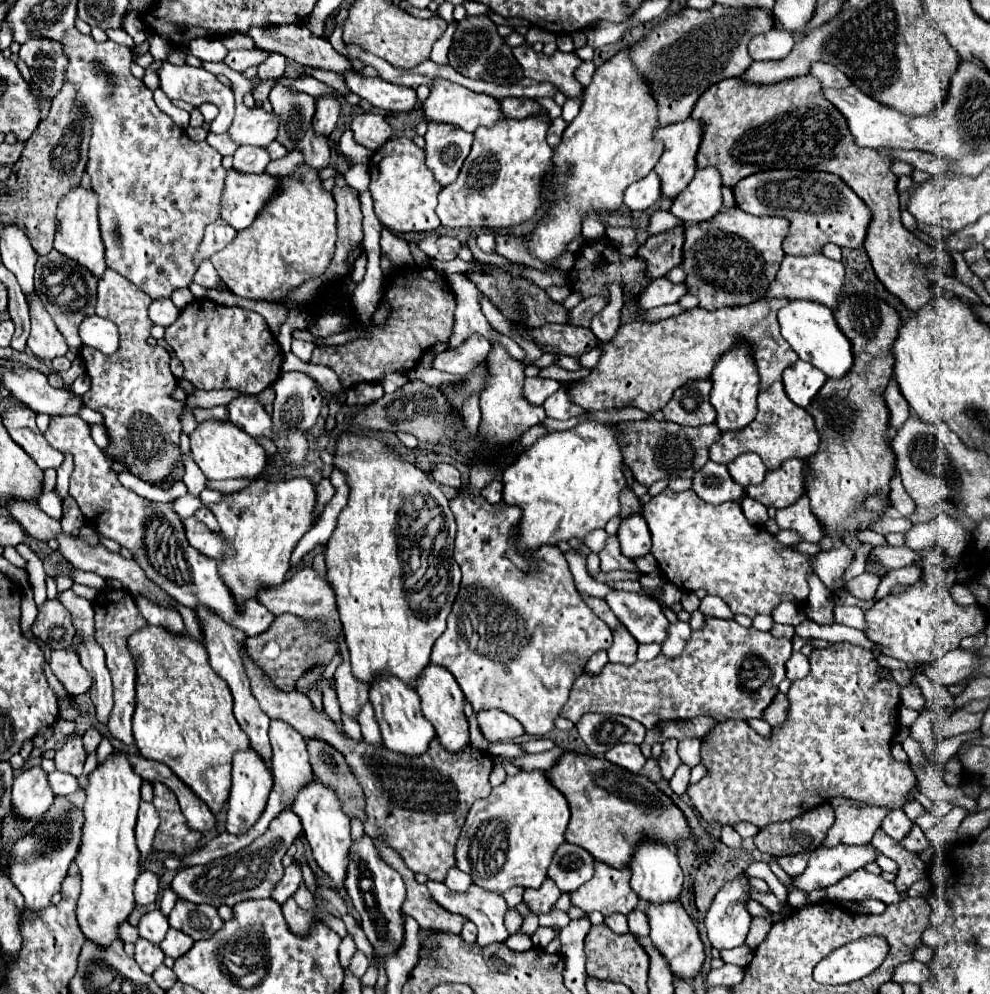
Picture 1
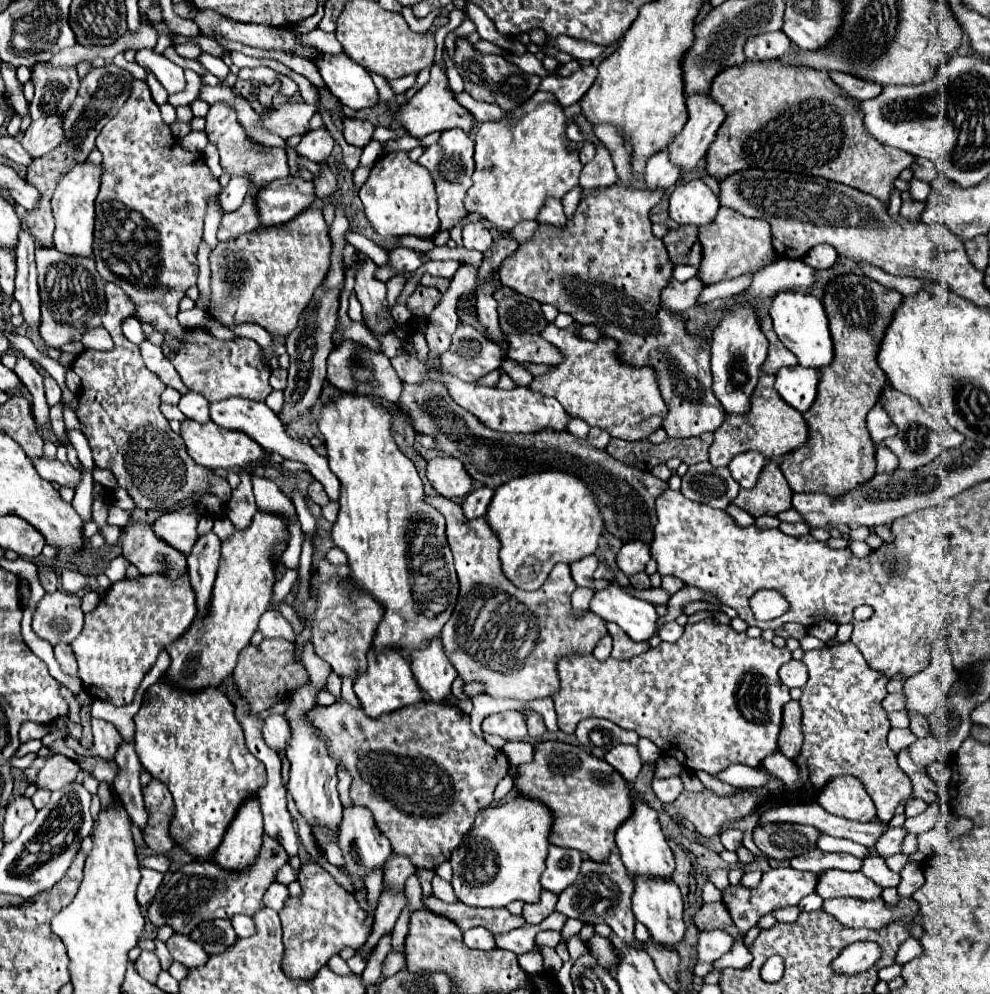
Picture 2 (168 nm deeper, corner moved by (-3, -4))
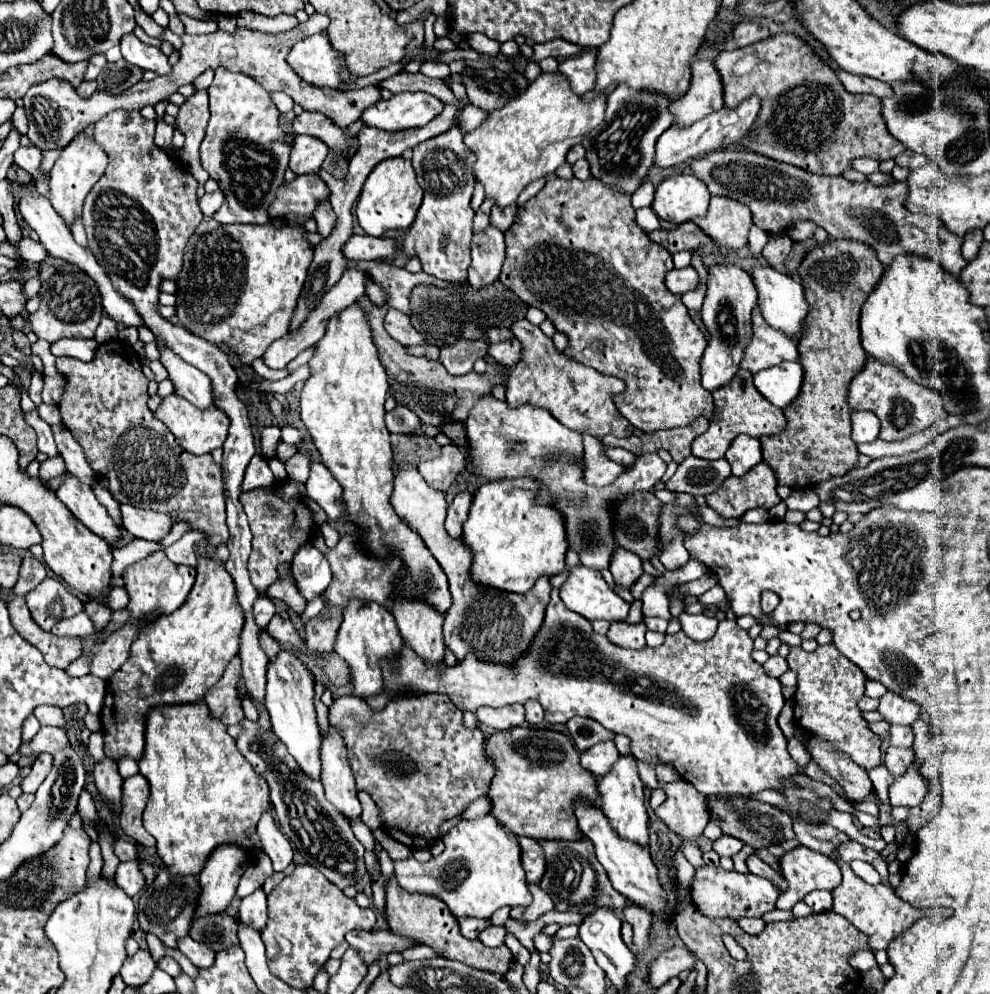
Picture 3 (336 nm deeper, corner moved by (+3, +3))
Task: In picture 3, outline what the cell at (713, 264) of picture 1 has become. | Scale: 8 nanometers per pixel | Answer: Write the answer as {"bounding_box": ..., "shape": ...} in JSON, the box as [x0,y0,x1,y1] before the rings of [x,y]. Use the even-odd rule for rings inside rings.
{"bounding_box":[692,198,752,250],"shape":[[[712,198],[708,214],[692,220],[716,246],[728,250],[742,250],[748,244],[748,232],[752,228],[752,212],[744,204],[730,198]]]}

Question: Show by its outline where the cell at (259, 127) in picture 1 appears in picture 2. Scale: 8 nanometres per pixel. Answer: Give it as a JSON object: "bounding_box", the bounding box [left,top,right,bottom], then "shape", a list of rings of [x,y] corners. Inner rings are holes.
{"bounding_box":[262,103,314,139],"shape":[[[284,103],[282,107],[270,107],[270,113],[262,117],[262,125],[282,139],[288,139],[292,135],[306,135],[310,131],[310,119],[314,115],[314,105]]]}

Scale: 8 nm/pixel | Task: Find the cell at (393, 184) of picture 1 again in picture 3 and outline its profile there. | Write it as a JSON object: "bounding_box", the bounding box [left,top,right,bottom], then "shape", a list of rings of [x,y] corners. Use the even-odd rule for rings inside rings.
{"bounding_box":[356,158,424,236],"shape":[[[386,158],[376,164],[366,178],[356,202],[356,216],[368,236],[382,236],[386,230],[392,228],[410,228],[416,220],[422,198],[424,190],[416,180],[412,162],[404,158]]]}

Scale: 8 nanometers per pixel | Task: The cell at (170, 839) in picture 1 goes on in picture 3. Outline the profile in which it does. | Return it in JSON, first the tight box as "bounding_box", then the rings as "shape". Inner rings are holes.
{"bounding_box":[120,774,156,846],"shape":[[[142,774],[130,776],[122,784],[122,812],[120,812],[120,828],[140,846],[154,846],[156,840],[146,832],[142,824],[142,812],[146,808],[150,796],[150,784]]]}

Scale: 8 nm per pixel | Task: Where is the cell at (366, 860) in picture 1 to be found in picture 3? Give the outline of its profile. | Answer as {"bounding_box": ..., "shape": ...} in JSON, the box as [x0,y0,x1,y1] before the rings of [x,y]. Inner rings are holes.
{"bounding_box":[322,728,362,820],"shape":[[[330,728],[330,734],[322,738],[322,784],[326,800],[338,808],[348,820],[362,818],[362,806],[350,772],[346,746],[342,736]]]}

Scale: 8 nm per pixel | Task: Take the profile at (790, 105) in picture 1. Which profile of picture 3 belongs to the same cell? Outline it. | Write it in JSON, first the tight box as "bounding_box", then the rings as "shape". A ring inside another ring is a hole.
{"bounding_box":[714,34,906,176],"shape":[[[776,34],[766,38],[764,42],[750,44],[746,48],[722,50],[714,60],[714,66],[722,78],[726,108],[736,108],[742,100],[750,96],[758,96],[762,102],[754,126],[750,128],[748,136],[742,140],[742,148],[750,152],[798,166],[812,174],[840,176],[842,172],[852,168],[852,160],[856,158],[874,158],[878,162],[884,162],[888,158],[896,158],[906,150],[906,146],[900,140],[894,140],[888,134],[886,122],[880,114],[880,98],[870,94],[846,92],[836,72],[828,64],[824,64],[794,34]]]}

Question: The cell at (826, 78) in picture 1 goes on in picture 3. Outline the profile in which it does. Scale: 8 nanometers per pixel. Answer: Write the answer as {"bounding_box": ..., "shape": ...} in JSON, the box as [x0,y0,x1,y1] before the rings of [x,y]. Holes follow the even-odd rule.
{"bounding_box":[836,70,892,98],"shape":[[[836,70],[836,74],[838,74],[840,82],[844,84],[844,88],[852,94],[874,94],[878,98],[884,98],[884,96],[890,96],[890,92],[892,92],[890,84],[870,78],[870,76],[858,76],[858,74],[844,72],[844,70]]]}

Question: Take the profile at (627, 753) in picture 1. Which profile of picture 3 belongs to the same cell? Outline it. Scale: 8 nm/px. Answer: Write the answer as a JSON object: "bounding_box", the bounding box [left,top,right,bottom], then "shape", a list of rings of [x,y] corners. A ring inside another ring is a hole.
{"bounding_box":[580,742,620,776],"shape":[[[600,742],[594,748],[590,748],[588,752],[582,752],[580,762],[582,766],[586,766],[586,770],[590,770],[594,776],[606,776],[610,772],[610,768],[614,766],[614,762],[618,760],[620,752],[616,750],[614,742]]]}

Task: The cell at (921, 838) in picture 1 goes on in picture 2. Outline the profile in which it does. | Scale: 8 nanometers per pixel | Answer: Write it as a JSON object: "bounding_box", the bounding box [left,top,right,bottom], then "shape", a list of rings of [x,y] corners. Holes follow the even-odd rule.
{"bounding_box":[876,827,906,857],"shape":[[[894,827],[894,829],[886,829],[878,843],[876,843],[876,851],[880,853],[880,857],[888,857],[888,855],[894,855],[894,853],[900,853],[900,845],[906,837],[906,831],[902,827]]]}

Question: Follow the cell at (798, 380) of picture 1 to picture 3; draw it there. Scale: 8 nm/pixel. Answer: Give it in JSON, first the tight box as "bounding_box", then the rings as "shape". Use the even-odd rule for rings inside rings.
{"bounding_box":[754,362,804,408],"shape":[[[782,362],[754,374],[754,386],[758,392],[778,408],[792,404],[802,388],[804,370],[800,362]]]}

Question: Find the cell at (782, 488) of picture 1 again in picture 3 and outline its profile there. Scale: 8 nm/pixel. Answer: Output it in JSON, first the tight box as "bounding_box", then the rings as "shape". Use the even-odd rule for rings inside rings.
{"bounding_box":[706,462,782,518],"shape":[[[766,462],[756,464],[742,478],[728,476],[726,484],[706,496],[710,508],[714,508],[722,518],[740,518],[746,510],[766,508],[770,510],[782,498],[776,492],[778,480]]]}

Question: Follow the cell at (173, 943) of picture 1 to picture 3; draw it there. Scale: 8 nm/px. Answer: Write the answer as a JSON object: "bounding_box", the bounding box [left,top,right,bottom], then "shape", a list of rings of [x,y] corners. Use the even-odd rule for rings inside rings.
{"bounding_box":[178,936,214,968],"shape":[[[190,936],[178,938],[178,950],[198,968],[208,968],[214,960],[214,952],[210,948],[206,948],[204,944],[192,940]]]}

